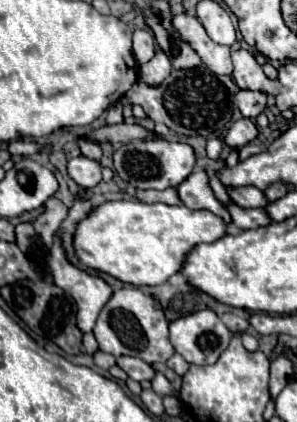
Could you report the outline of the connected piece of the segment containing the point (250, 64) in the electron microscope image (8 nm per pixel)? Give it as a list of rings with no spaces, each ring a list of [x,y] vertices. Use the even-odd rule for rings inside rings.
[[[240,48],[232,52],[234,72],[232,78],[242,90],[258,90],[260,92],[260,64],[256,62],[254,54]]]

